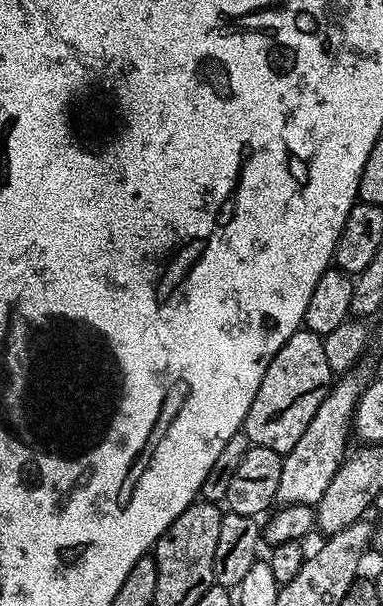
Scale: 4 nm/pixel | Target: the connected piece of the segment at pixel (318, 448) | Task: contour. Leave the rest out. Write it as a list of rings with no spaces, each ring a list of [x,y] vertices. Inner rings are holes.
[[[343,373],[334,380],[331,392],[321,401],[321,409],[309,421],[309,429],[301,433],[301,441],[293,445],[289,454],[283,456],[281,465],[281,485],[277,485],[276,500],[280,504],[300,503],[318,505],[329,489],[329,481],[337,473],[340,463],[348,454],[347,435],[352,434],[355,406],[363,396],[364,380],[359,380],[355,373]]]

